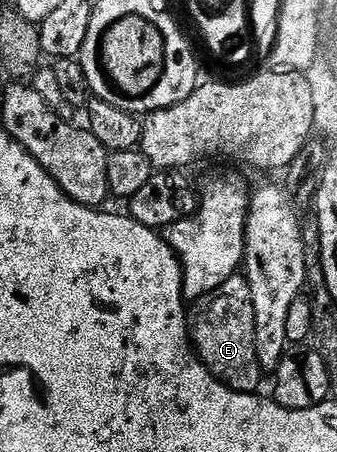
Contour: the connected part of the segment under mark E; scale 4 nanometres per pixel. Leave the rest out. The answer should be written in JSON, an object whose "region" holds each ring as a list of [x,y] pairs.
{"region":[[[230,278],[215,294],[197,300],[192,311],[192,346],[202,364],[232,390],[257,392],[262,383],[262,367],[258,364],[260,352],[254,341],[252,293],[245,278]]]}

